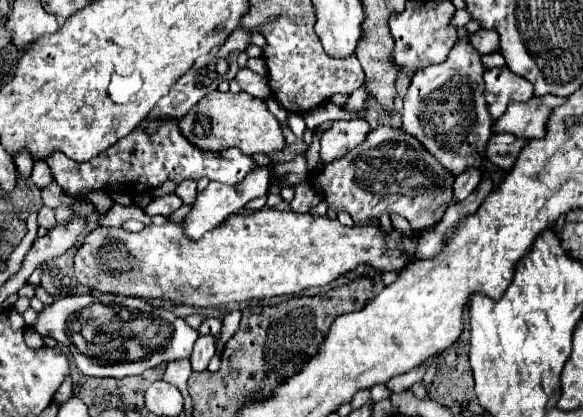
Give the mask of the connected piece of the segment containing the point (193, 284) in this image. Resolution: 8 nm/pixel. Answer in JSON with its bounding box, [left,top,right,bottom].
[75,207,419,313]

